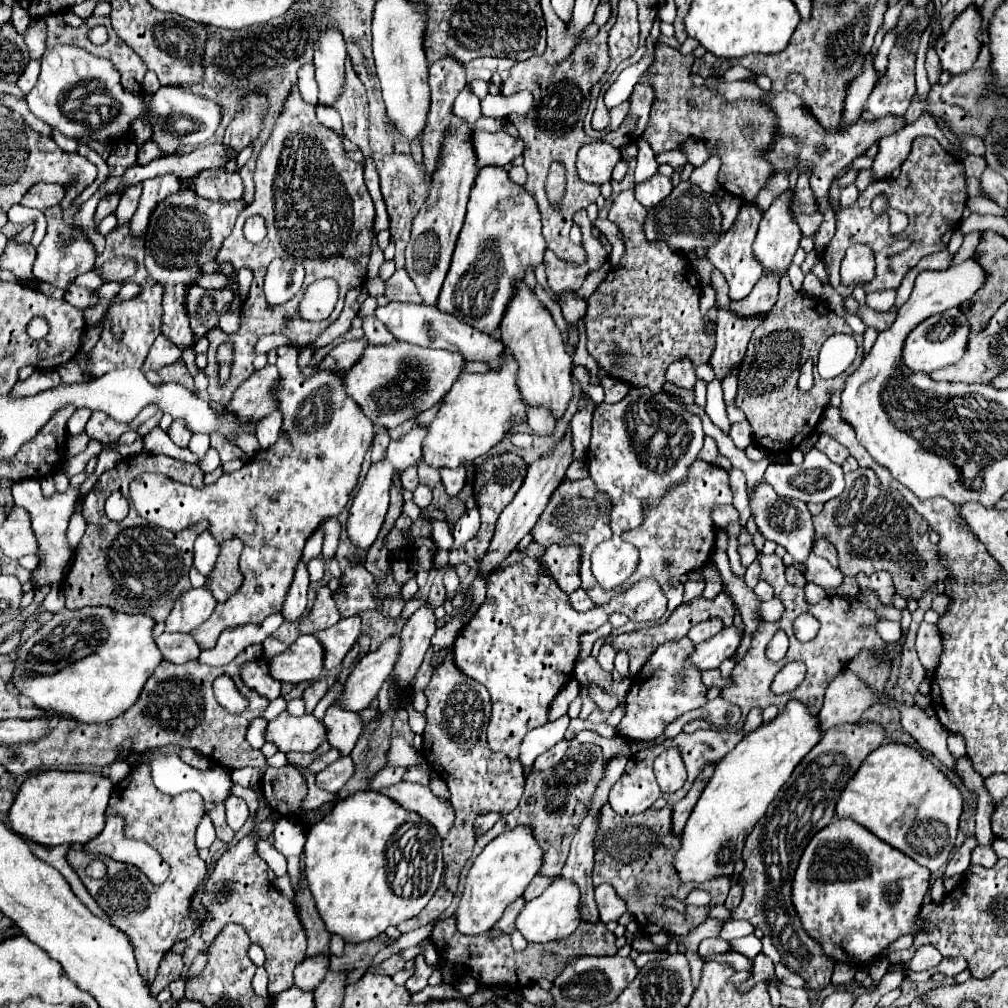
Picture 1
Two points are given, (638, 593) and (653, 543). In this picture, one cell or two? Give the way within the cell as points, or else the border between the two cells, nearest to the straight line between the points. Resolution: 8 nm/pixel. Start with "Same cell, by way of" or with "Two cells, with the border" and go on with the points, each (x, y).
Two cells, with the border (629, 584), (638, 583), (646, 577), (651, 577), (659, 583), (663, 594), (667, 597), (668, 608), (663, 617), (657, 620)

